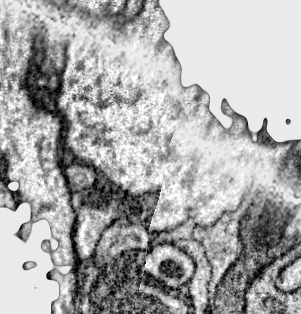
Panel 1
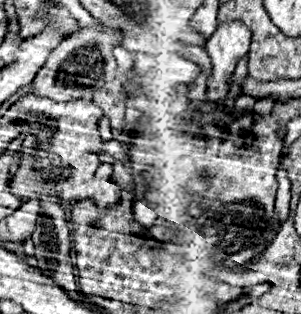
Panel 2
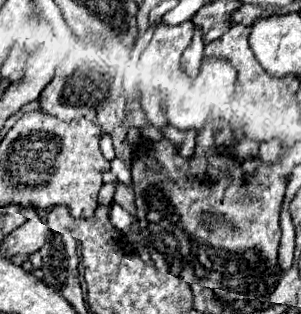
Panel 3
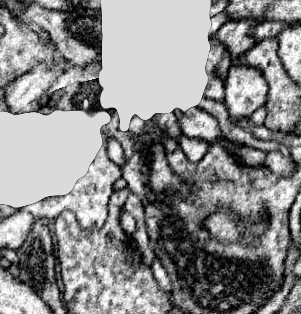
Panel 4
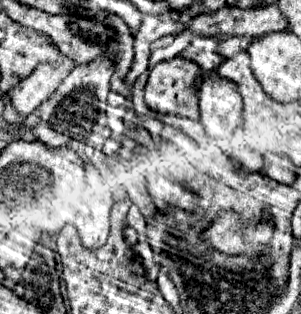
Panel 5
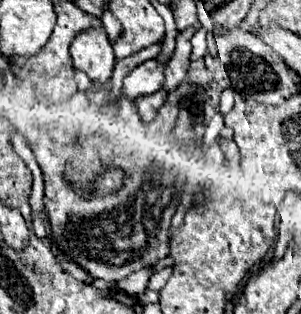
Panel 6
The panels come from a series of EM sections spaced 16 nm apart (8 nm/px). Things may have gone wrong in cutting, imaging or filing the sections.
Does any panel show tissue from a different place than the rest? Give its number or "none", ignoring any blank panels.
1

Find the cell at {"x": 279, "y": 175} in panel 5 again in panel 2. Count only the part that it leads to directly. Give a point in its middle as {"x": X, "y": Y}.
{"x": 265, "y": 106}

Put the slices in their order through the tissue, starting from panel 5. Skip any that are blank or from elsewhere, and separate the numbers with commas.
5, 4, 6, 3, 2

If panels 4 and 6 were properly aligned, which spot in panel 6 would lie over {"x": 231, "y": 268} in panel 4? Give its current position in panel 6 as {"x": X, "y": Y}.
{"x": 105, "y": 222}

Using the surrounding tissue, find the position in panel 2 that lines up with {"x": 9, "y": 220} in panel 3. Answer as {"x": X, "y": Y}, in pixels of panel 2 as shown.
{"x": 0, "y": 206}

